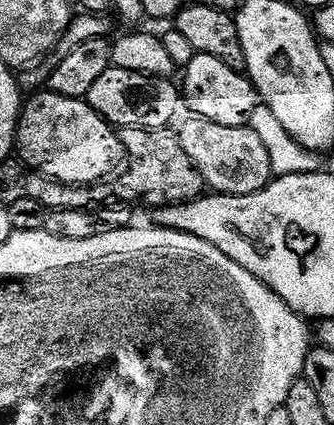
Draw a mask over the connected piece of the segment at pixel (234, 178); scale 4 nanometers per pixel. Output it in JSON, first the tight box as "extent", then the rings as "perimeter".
{"extent":[178,117,273,196],"perimeter":[[[191,117],[188,120],[188,123],[183,128],[178,128],[179,140],[185,149],[185,153],[189,153],[193,165],[197,165],[197,169],[202,174],[206,186],[212,192],[220,195],[247,196],[249,193],[262,191],[271,182],[273,174],[269,151],[265,149],[264,142],[261,141],[261,137],[254,132],[253,128],[249,126],[230,127],[229,125],[217,125],[213,121],[198,117]]]}

